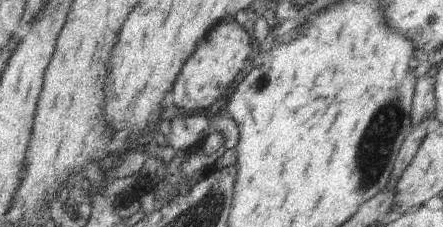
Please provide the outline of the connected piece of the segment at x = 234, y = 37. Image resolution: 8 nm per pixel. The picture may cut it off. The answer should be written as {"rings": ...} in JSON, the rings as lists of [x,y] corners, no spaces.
{"rings":[[[235,19],[219,21],[215,27],[211,27],[210,33],[207,33],[207,37],[195,49],[194,55],[189,57],[181,69],[171,91],[174,105],[189,113],[209,110],[211,105],[215,105],[227,93],[254,50],[249,33]]]}

